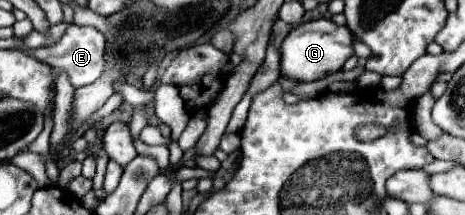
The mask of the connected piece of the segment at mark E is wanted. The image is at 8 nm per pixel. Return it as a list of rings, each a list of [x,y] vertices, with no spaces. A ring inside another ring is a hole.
[[[70,24],[58,44],[48,46],[48,48],[18,48],[18,50],[28,54],[28,56],[38,58],[42,64],[48,64],[52,68],[64,70],[74,88],[92,84],[104,72],[104,36],[94,26]]]

